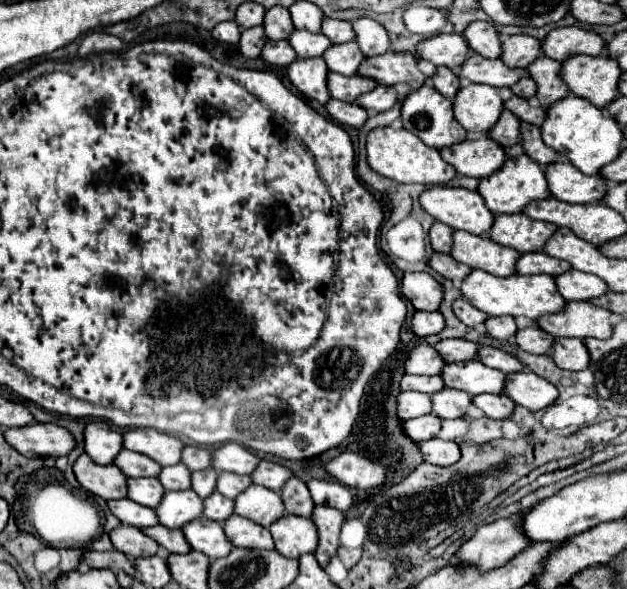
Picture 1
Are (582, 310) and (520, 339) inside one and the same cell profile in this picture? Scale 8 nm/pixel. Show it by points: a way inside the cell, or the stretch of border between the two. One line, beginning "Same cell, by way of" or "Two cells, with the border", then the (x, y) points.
Two cells, with the border (535, 324), (537, 327), (539, 327), (539, 329), (542, 329), (543, 331), (545, 331), (545, 333), (549, 333), (549, 335), (552, 335), (554, 338)

